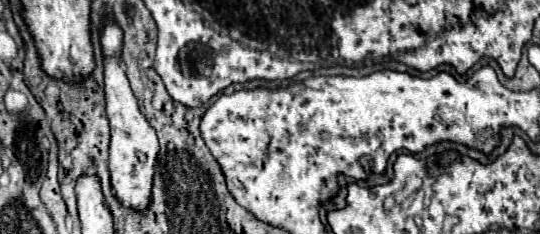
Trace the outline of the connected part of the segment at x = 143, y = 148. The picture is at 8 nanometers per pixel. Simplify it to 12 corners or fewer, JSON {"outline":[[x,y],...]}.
{"outline":[[109,21],[105,99],[111,189],[149,209],[159,141],[125,77],[121,29]]}

